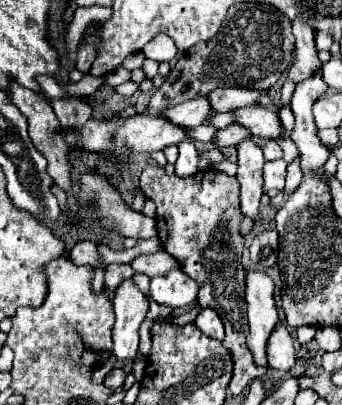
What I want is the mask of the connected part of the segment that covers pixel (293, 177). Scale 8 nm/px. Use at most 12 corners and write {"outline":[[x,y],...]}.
{"outline":[[299,158],[287,168],[285,192],[291,192],[301,182]]}

